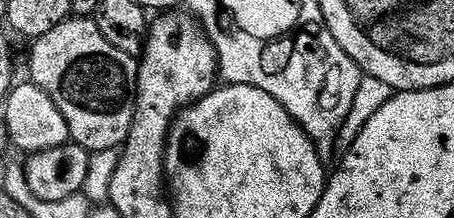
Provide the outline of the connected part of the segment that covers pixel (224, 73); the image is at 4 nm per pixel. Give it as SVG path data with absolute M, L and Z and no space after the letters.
M323 24L307 43L269 43L269 37L257 37L243 27L231 31L231 37L233 43L241 39L241 47L217 54L222 80L228 85L251 85L276 97L295 124L314 141L320 158L327 159L361 83L361 73L333 73L333 49L339 44L329 27Z

